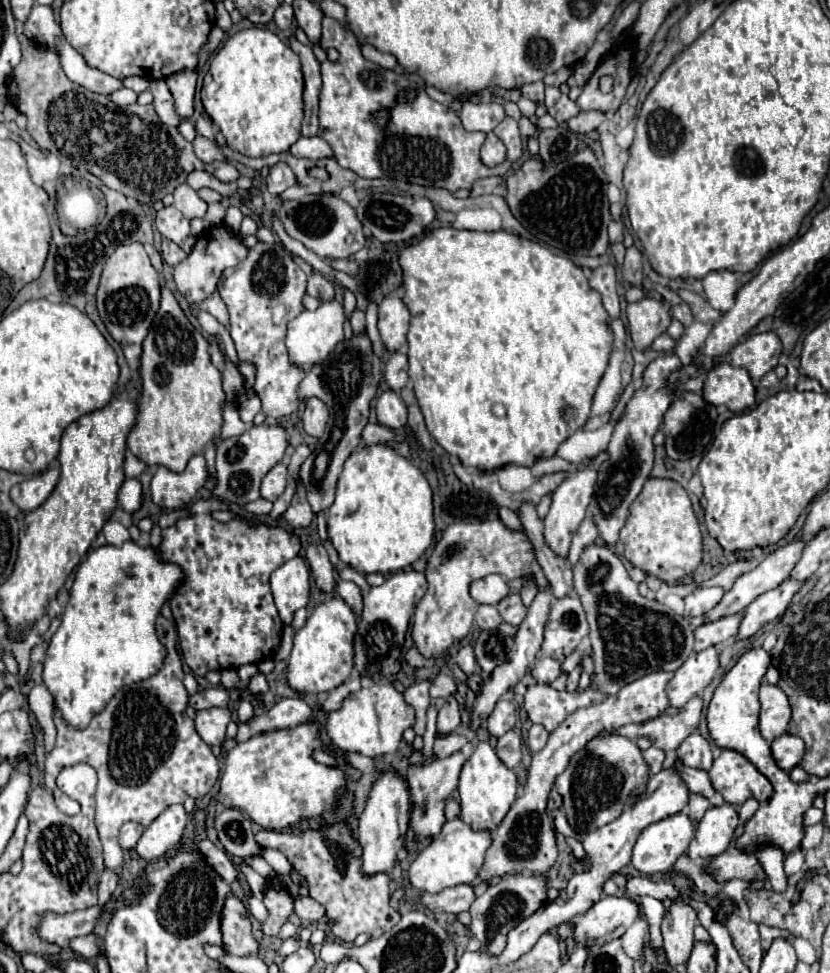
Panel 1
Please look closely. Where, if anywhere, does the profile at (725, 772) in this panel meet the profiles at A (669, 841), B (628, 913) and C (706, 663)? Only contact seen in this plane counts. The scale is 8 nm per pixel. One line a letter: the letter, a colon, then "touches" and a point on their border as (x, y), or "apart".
A: apart
B: apart
C: apart

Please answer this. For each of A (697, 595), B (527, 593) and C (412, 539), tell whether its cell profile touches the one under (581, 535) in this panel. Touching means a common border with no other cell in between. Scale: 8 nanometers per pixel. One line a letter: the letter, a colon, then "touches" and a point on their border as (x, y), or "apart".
A: apart
B: apart
C: apart

